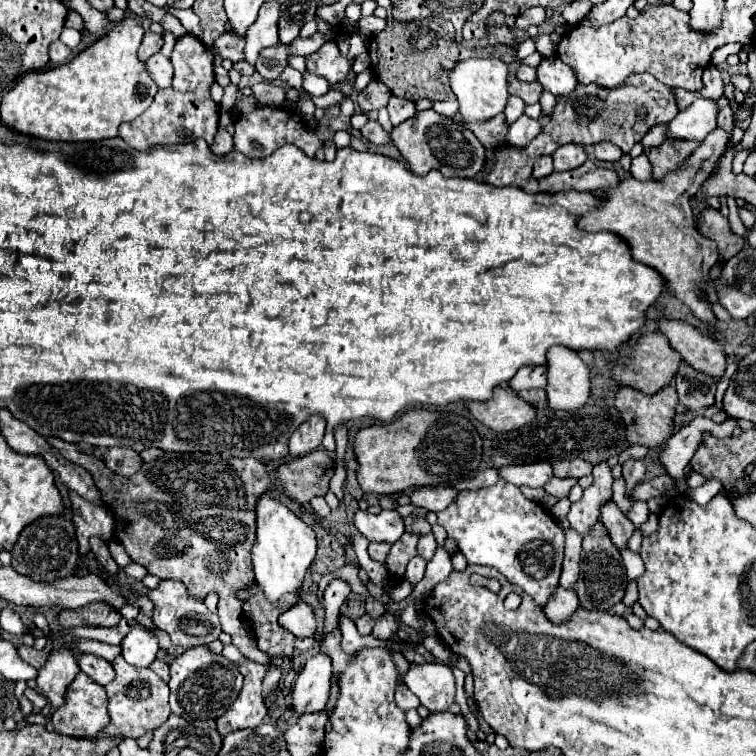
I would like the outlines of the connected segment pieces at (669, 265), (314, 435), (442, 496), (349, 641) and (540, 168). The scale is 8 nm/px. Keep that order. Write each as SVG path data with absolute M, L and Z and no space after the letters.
M716 128L706 136L706 140L702 140L684 168L664 176L658 182L640 182L636 178L626 178L618 188L596 192L600 196L606 196L606 202L598 210L584 214L578 220L578 226L586 232L606 230L624 236L624 240L628 240L632 248L634 260L658 270L666 278L668 288L692 310L692 314L708 324L716 322L716 316L708 302L708 284L712 282L710 268L718 264L720 256L716 244L704 238L698 228L694 228L696 218L690 198L712 174L718 158L726 148L726 142L728 134L722 128Z
M312 416L306 424L302 424L292 436L290 436L290 456L298 458L304 454L310 454L320 448L324 438L326 422L320 416Z
M436 486L436 488L418 488L410 494L412 504L426 508L430 512L440 512L444 508L448 508L458 496L458 490L450 488L450 486Z
M346 616L340 618L340 630L342 630L342 650L346 654L356 652L358 648L376 647L379 644L394 644L389 640L381 640L368 636L360 636L356 630L356 624L352 620L348 620Z
M540 156L538 162L534 164L534 172L532 172L532 176L540 180L542 176L550 176L552 170L554 170L554 166L552 166L552 156Z

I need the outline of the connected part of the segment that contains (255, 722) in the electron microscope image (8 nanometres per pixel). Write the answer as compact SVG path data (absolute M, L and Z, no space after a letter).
M240 662L238 670L244 674L244 686L228 712L216 720L216 730L220 732L220 736L226 736L228 732L238 728L256 728L268 716L268 708L264 706L260 694L266 666L258 662Z

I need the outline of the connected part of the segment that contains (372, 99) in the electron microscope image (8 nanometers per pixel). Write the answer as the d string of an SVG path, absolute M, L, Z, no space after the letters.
M374 78L360 94L358 94L358 106L362 112L372 112L372 110L378 110L382 106L388 104L388 98L390 98L390 90L386 88L386 84L382 84L378 78Z

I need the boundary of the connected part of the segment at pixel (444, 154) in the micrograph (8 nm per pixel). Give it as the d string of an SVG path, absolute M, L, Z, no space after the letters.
M434 110L416 112L412 118L392 128L392 142L402 152L410 170L418 176L428 174L432 168L440 170L444 176L462 176L474 178L486 162L486 148L480 140L462 124L452 118L440 116Z

